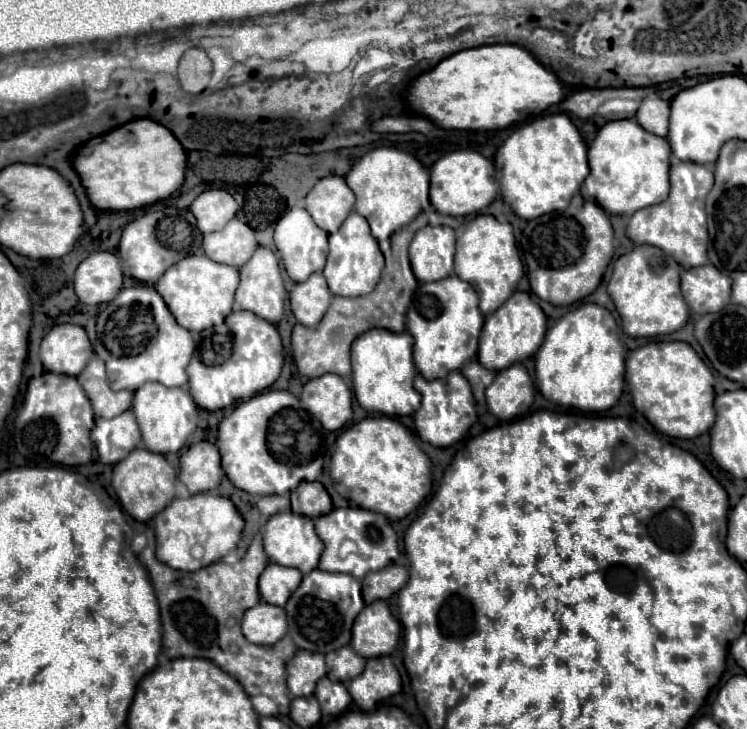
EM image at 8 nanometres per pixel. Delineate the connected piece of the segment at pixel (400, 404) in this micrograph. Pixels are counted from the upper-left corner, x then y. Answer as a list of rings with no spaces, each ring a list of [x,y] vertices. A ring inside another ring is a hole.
[[[371,328],[359,334],[351,346],[351,366],[353,366],[353,392],[361,408],[367,412],[381,412],[385,416],[409,416],[419,404],[421,396],[413,388],[413,378],[417,374],[411,356],[411,334],[391,332],[385,328]]]

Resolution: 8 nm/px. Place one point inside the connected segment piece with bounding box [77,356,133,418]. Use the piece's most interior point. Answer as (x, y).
(106, 403)

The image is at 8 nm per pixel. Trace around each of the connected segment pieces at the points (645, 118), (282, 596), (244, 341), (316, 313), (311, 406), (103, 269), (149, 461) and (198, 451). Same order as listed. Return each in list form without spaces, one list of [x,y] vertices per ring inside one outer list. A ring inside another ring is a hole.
[[[659,96],[645,98],[637,110],[637,122],[651,134],[667,136],[669,126],[669,102],[661,100]]]
[[[269,564],[259,576],[259,594],[263,602],[285,606],[291,592],[299,588],[303,574],[297,568],[285,568],[279,564]]]
[[[239,310],[225,318],[225,326],[229,334],[223,340],[217,338],[217,344],[201,332],[199,346],[187,366],[189,392],[197,406],[209,412],[227,408],[237,400],[249,400],[253,394],[269,388],[279,378],[283,366],[283,344],[271,322]]]
[[[321,272],[311,274],[305,282],[295,284],[289,296],[291,312],[303,326],[317,326],[323,314],[329,308],[333,294],[327,288],[327,282]]]
[[[323,374],[309,380],[301,392],[301,404],[329,432],[339,430],[353,416],[351,390],[337,374]]]
[[[113,252],[89,254],[75,272],[75,294],[83,304],[111,302],[123,286],[123,272]]]
[[[135,448],[125,460],[115,464],[111,486],[115,490],[123,510],[135,520],[149,520],[159,514],[175,498],[175,468],[159,454],[149,452],[147,448]]]
[[[209,442],[191,444],[179,458],[179,480],[191,494],[215,490],[221,482],[221,456]]]

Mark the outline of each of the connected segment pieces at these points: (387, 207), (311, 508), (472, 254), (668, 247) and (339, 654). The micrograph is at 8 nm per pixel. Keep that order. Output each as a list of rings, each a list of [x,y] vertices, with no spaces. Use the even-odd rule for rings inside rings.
[[[381,146],[369,150],[369,152],[349,170],[349,174],[345,176],[345,180],[347,180],[347,186],[355,192],[355,198],[357,198],[357,202],[355,202],[355,212],[359,212],[359,214],[369,222],[371,234],[377,238],[384,258],[392,257],[391,236],[395,232],[412,223],[413,221],[411,220],[413,220],[417,214],[420,215],[424,211],[425,214],[427,212],[432,213],[433,210],[436,211],[429,200],[429,170],[421,164],[415,156],[411,156],[411,154],[407,154],[407,152],[399,150],[399,148]],[[385,238],[388,238],[390,241],[389,249],[384,246]]]
[[[301,482],[297,491],[291,493],[290,502],[291,508],[299,508],[299,514],[309,518],[317,518],[333,510],[331,496],[321,482]]]
[[[479,214],[469,220],[457,234],[455,274],[475,288],[479,308],[485,316],[495,312],[513,294],[519,278],[523,276],[523,264],[515,246],[511,224],[501,224],[489,214]]]
[[[679,162],[671,166],[671,192],[661,204],[637,210],[627,226],[627,236],[635,244],[651,244],[673,256],[683,268],[707,264],[707,220],[705,198],[713,186],[713,170],[705,164]]]
[[[343,646],[335,652],[325,654],[325,660],[329,674],[339,682],[351,682],[365,668],[363,656],[359,656],[351,646]]]

